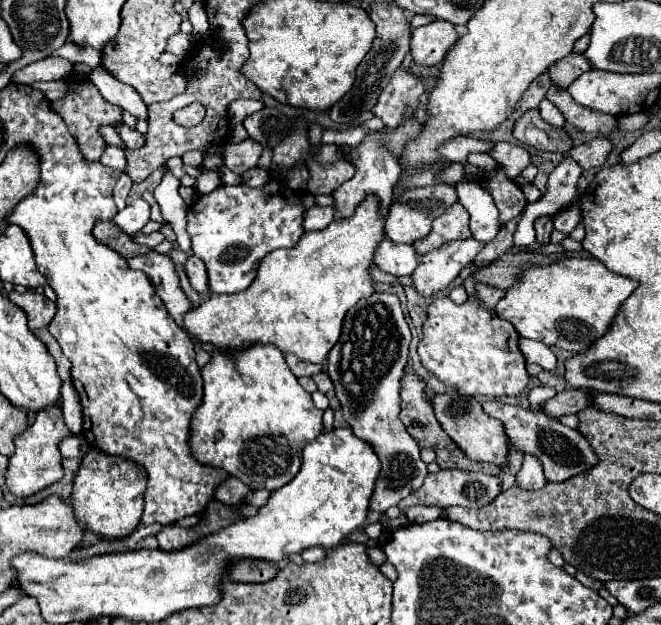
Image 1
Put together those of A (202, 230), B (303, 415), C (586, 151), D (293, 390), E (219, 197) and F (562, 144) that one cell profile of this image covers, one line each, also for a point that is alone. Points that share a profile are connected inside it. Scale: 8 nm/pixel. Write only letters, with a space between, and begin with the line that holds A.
A E
B D
C
F

